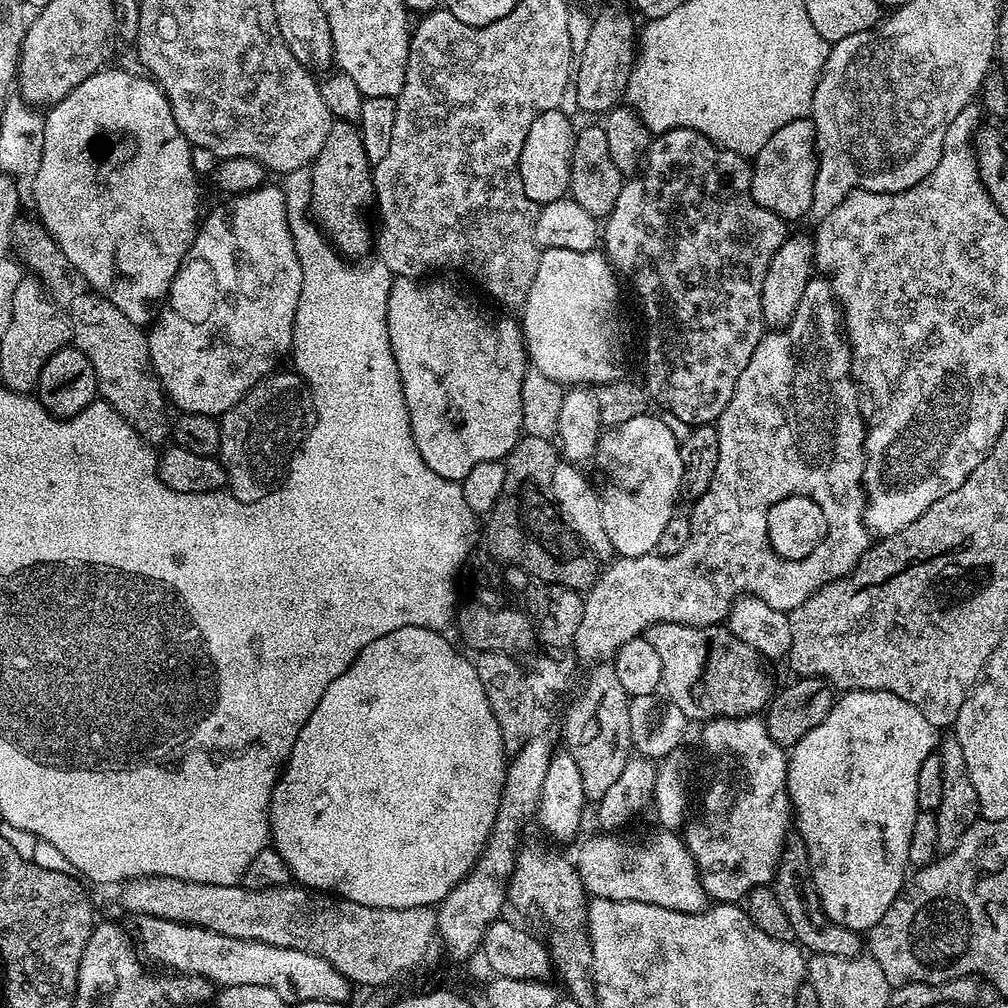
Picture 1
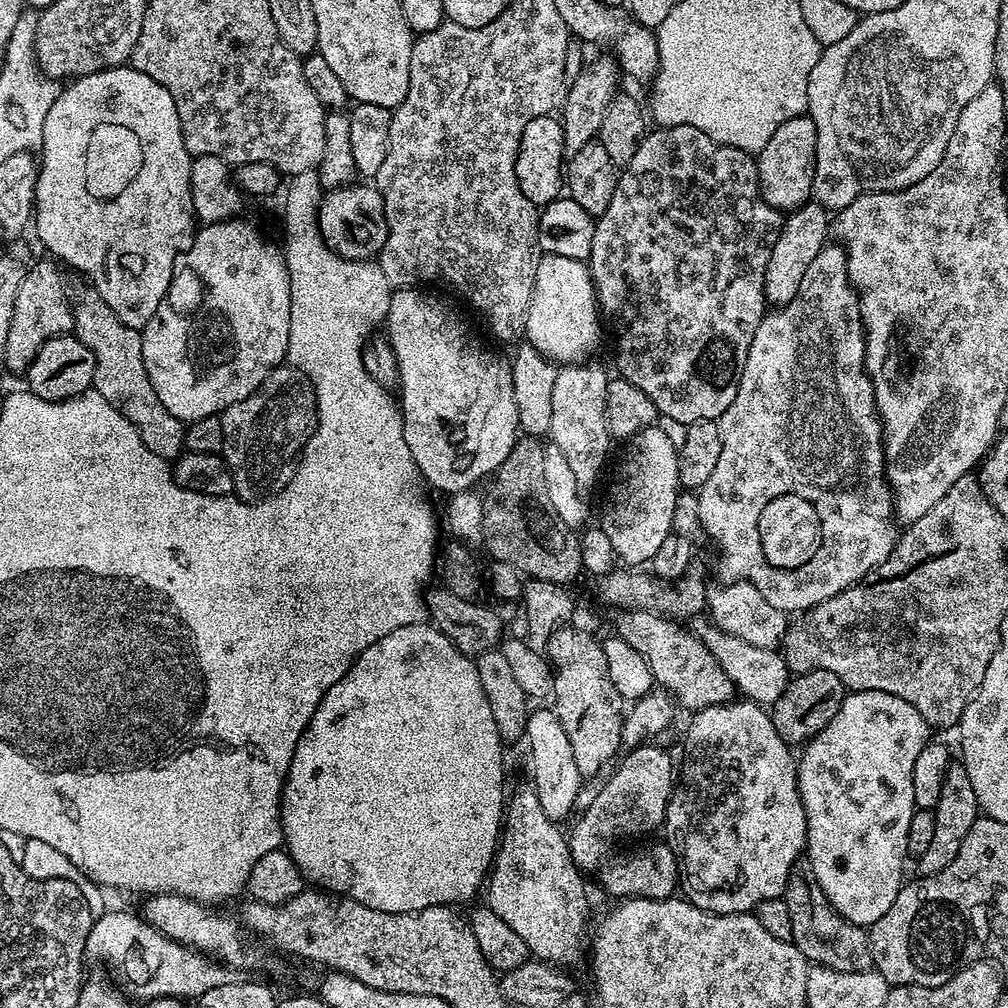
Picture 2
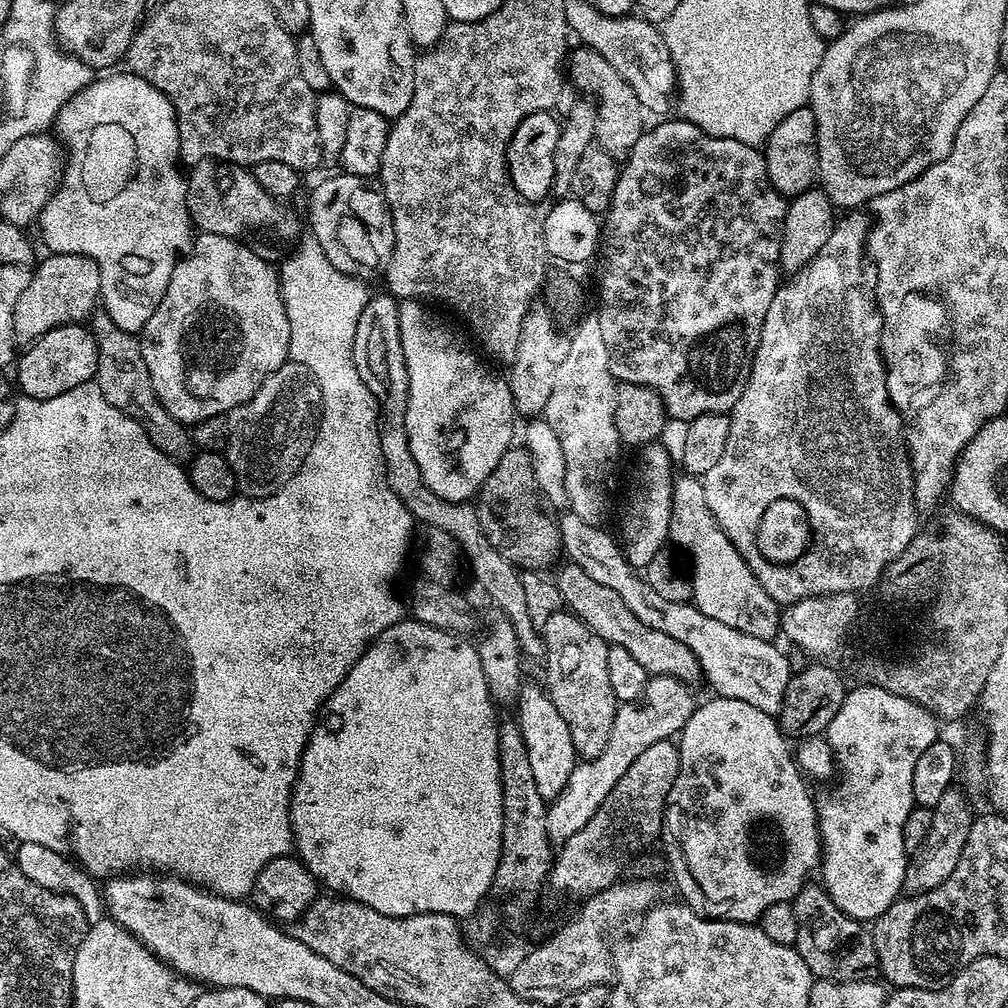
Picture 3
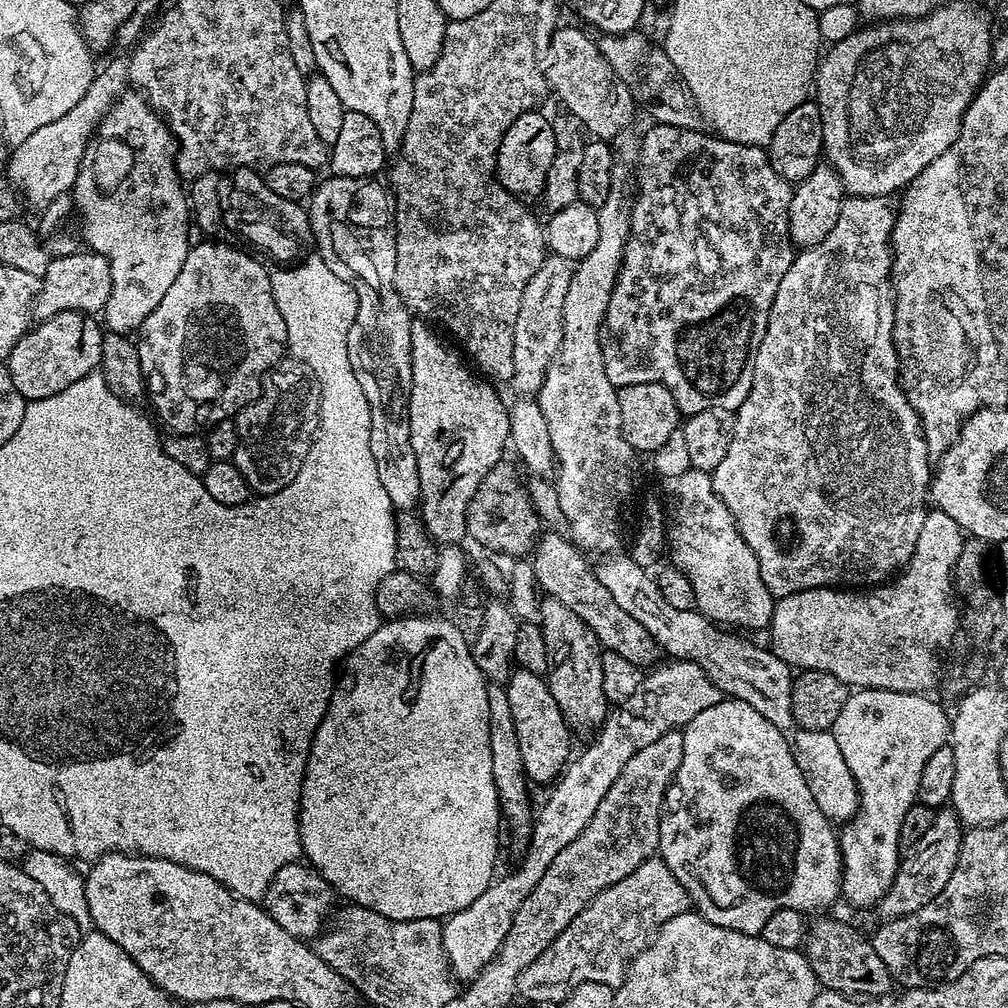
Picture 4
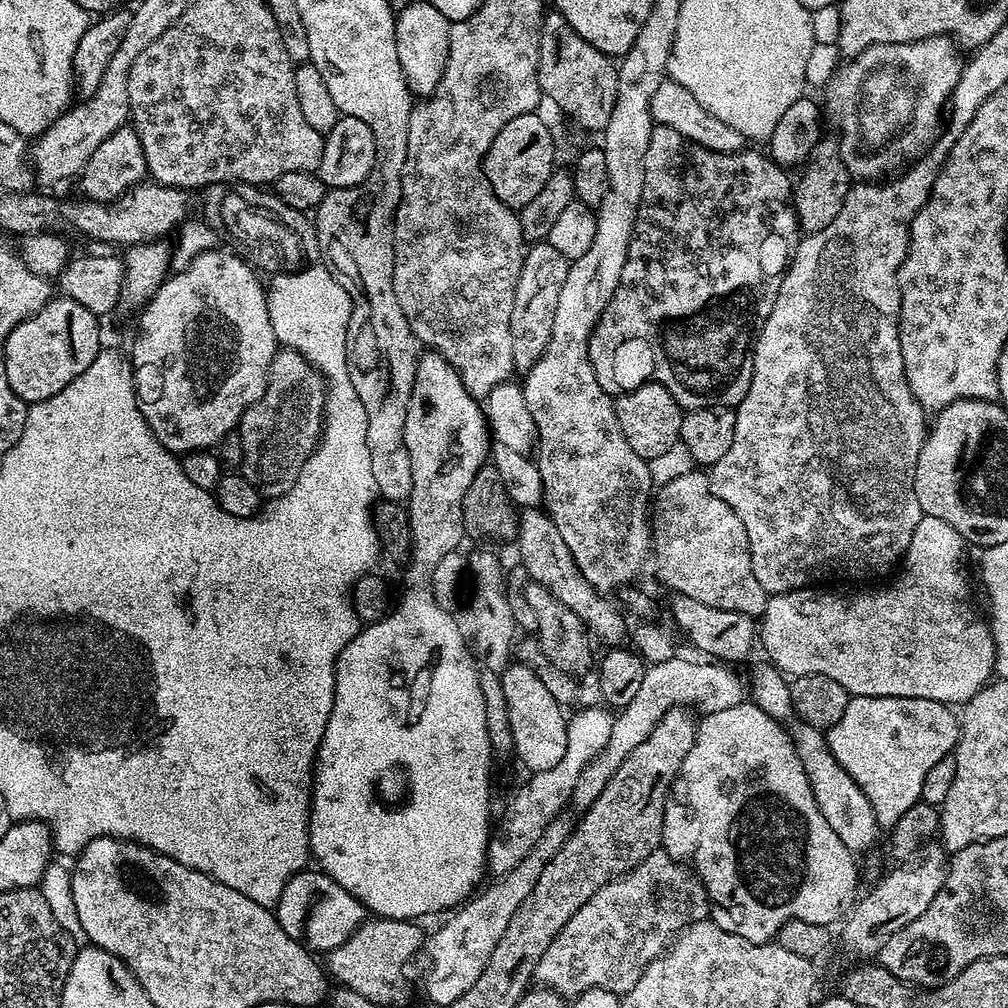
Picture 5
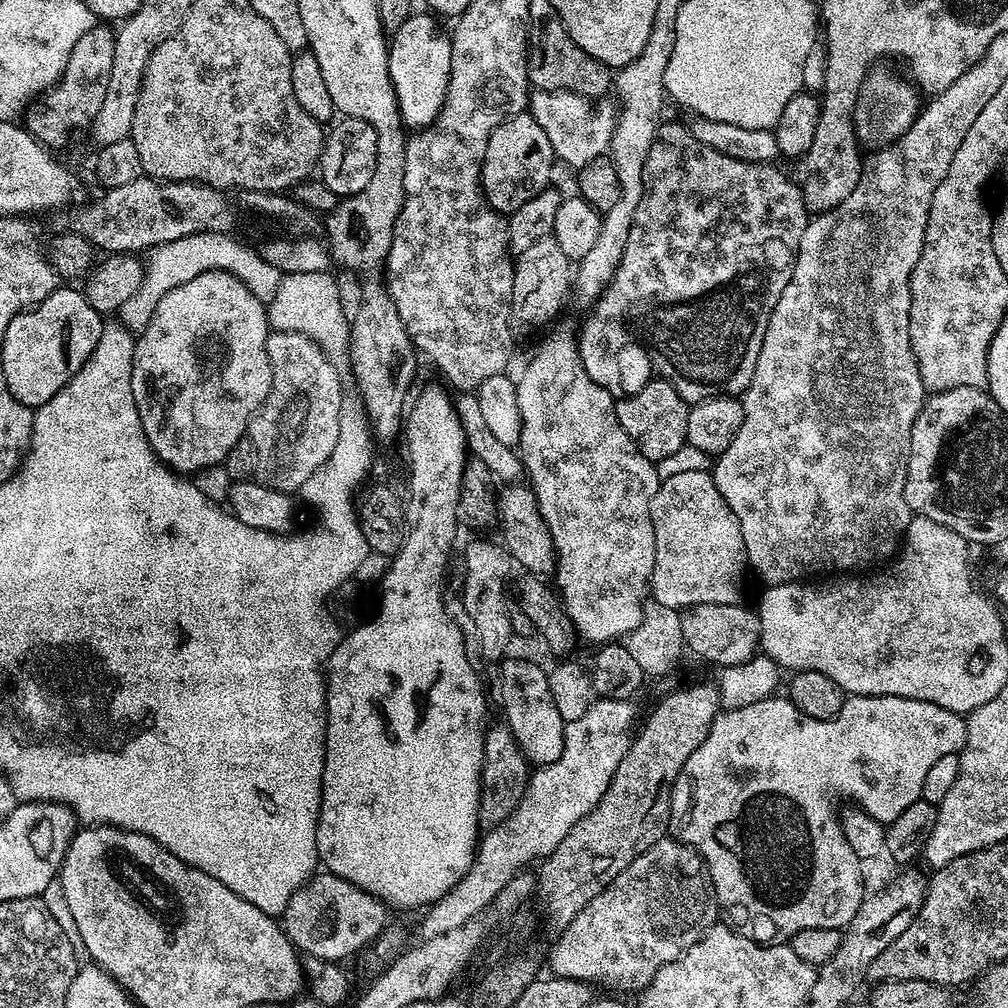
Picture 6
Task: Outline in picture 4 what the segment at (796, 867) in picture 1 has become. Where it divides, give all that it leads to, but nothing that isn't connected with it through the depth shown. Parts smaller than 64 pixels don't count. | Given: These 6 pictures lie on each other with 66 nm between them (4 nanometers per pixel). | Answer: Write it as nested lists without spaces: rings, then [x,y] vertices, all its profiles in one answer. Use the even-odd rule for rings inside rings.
[[[820,918],[811,923],[804,943],[804,953],[814,970],[817,983],[827,991],[860,998],[881,998],[894,986],[892,976],[874,950],[871,939],[852,925],[836,918]]]

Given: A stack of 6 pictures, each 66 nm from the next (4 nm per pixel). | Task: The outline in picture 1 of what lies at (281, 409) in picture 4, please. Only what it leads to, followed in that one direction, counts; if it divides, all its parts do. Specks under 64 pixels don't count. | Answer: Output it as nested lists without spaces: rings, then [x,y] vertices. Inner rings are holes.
[[[277,370],[259,380],[238,403],[219,417],[218,459],[228,475],[227,491],[250,506],[266,498],[266,494],[281,483],[293,452],[303,445],[315,419],[312,391],[299,372]]]

